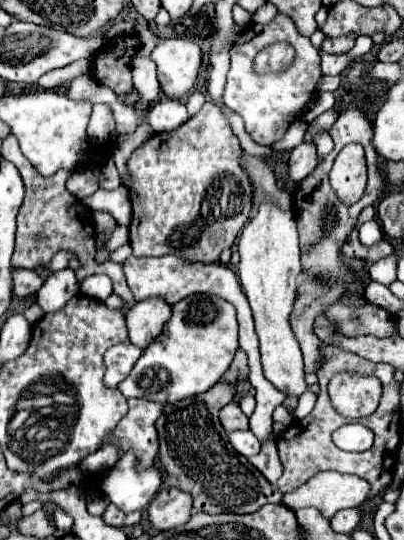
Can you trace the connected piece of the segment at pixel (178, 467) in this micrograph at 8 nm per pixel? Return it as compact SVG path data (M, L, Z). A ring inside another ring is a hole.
M219 381L213 389L209 389L205 393L187 397L185 401L175 403L175 405L167 405L165 413L157 421L159 463L165 467L165 471L169 475L173 475L179 481L179 489L183 489L185 493L189 493L193 497L193 511L253 513L267 503L281 503L281 499L283 499L283 495L277 493L277 489L273 485L269 485L269 481L265 481L265 477L261 477L261 473L257 469L253 473L253 465L233 449L223 425L217 421L217 409L221 409L221 405L227 405L229 401L233 401L233 397L235 397L235 389L225 385L223 381Z

